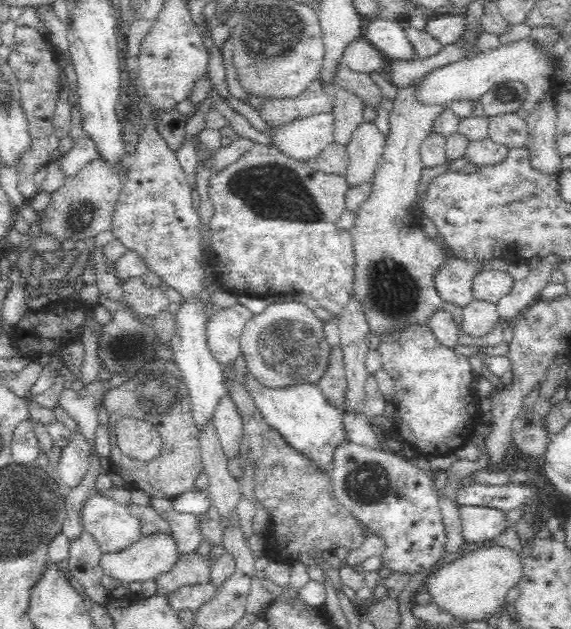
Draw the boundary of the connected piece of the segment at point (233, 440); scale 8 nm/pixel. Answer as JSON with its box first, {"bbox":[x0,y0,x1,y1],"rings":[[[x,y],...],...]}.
{"bbox":[214,395,242,459],"rings":[[[223,395],[215,407],[214,422],[227,459],[239,454],[242,440],[242,419],[231,397]]]}

